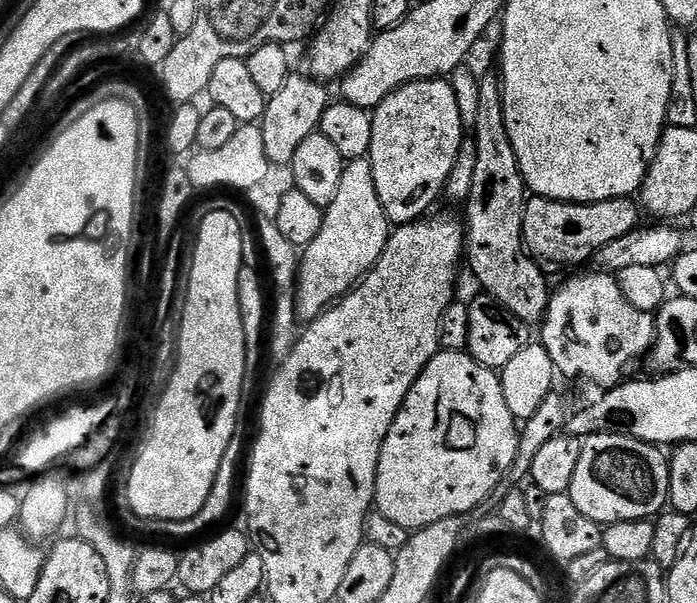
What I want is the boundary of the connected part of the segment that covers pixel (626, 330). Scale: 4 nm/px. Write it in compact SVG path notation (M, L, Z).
M588 270L577 271L557 288L555 285L548 297L548 313L544 315L538 340L543 344L546 354L550 354L550 362L554 362L561 377L589 380L590 383L597 384L600 390L612 389L625 379L624 371L635 360L640 360L643 356L645 359L651 353L652 343L656 341L656 318L653 313L638 310L630 306L630 302L626 302L620 281L613 273L607 270L584 271Z

